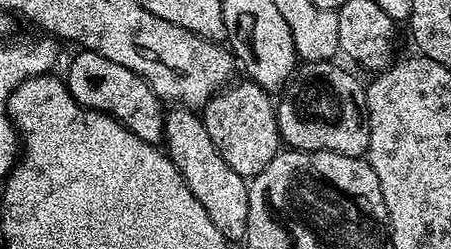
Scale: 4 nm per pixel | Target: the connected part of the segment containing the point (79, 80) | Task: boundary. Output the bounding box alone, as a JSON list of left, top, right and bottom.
[63,49,166,147]

